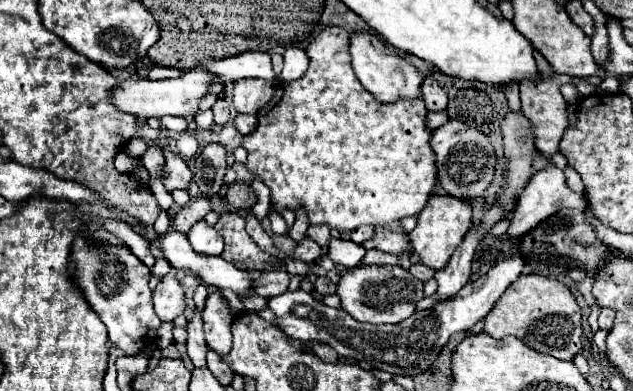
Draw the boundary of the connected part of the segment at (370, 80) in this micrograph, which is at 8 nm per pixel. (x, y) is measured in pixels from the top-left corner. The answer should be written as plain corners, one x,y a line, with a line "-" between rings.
371,32
349,34
349,52
357,78
361,80
365,90
375,94
375,98
379,98
381,102
393,102
395,98
407,98
407,96
411,98
421,96
421,82
425,76
403,56
399,56
395,48
387,46
377,34

